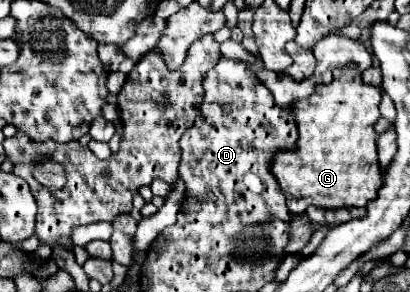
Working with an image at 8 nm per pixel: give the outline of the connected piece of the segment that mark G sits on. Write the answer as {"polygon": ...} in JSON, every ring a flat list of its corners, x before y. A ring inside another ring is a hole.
{"polygon":[[355,65,341,69,340,79,333,79,329,85,317,87,309,99,299,99,293,103,293,117,299,129,299,139,293,151,277,151,271,161,271,171,287,199,287,209,291,215,303,215,309,205,321,209,341,209,341,207,365,207,369,199,375,199,383,175,377,161,377,133,373,129,379,119,379,101,381,89,365,85]]}

